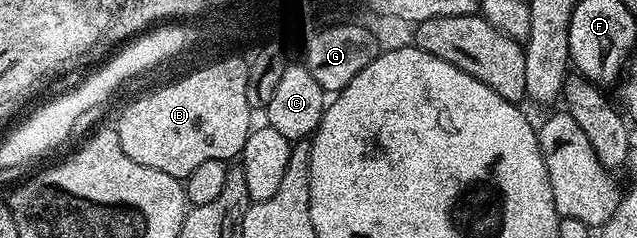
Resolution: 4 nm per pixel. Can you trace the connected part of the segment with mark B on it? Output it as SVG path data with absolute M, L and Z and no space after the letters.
M228 54L208 63L205 68L125 106L114 127L122 150L134 162L142 162L150 170L162 170L162 174L186 178L202 162L232 162L243 153L246 138L254 127L254 110L246 98L248 61Z

